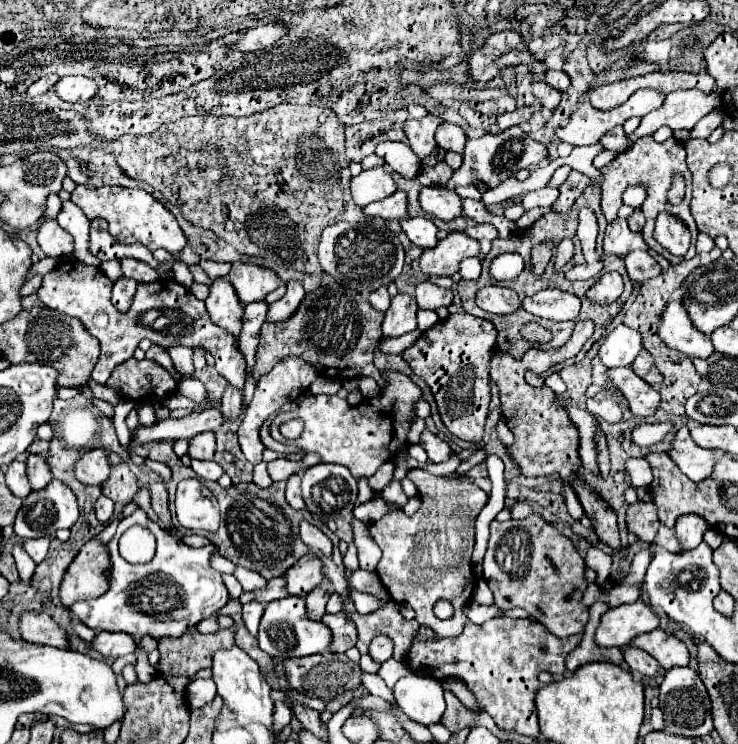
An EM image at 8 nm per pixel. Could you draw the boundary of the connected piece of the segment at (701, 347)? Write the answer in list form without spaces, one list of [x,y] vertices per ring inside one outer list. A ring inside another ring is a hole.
[[[672,300],[664,308],[658,334],[668,348],[680,350],[690,358],[708,358],[714,352],[712,340],[692,326],[682,300]]]

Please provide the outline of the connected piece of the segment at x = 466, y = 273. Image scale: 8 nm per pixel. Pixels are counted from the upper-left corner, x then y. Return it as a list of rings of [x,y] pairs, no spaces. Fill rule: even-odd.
[[[466,258],[462,264],[460,264],[460,274],[466,278],[466,280],[476,280],[480,276],[480,270],[482,270],[482,264],[478,258]]]

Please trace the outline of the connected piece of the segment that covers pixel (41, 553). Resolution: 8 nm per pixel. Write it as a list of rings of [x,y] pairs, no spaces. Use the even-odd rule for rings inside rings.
[[[36,538],[36,540],[24,540],[24,550],[30,554],[30,558],[40,564],[44,560],[44,556],[48,554],[48,546],[50,546],[52,538]]]

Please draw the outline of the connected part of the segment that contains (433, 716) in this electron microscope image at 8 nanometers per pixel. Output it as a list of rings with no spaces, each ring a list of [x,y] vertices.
[[[408,674],[396,682],[392,692],[400,710],[410,720],[422,726],[438,724],[442,720],[446,704],[444,704],[444,688],[438,680]]]

